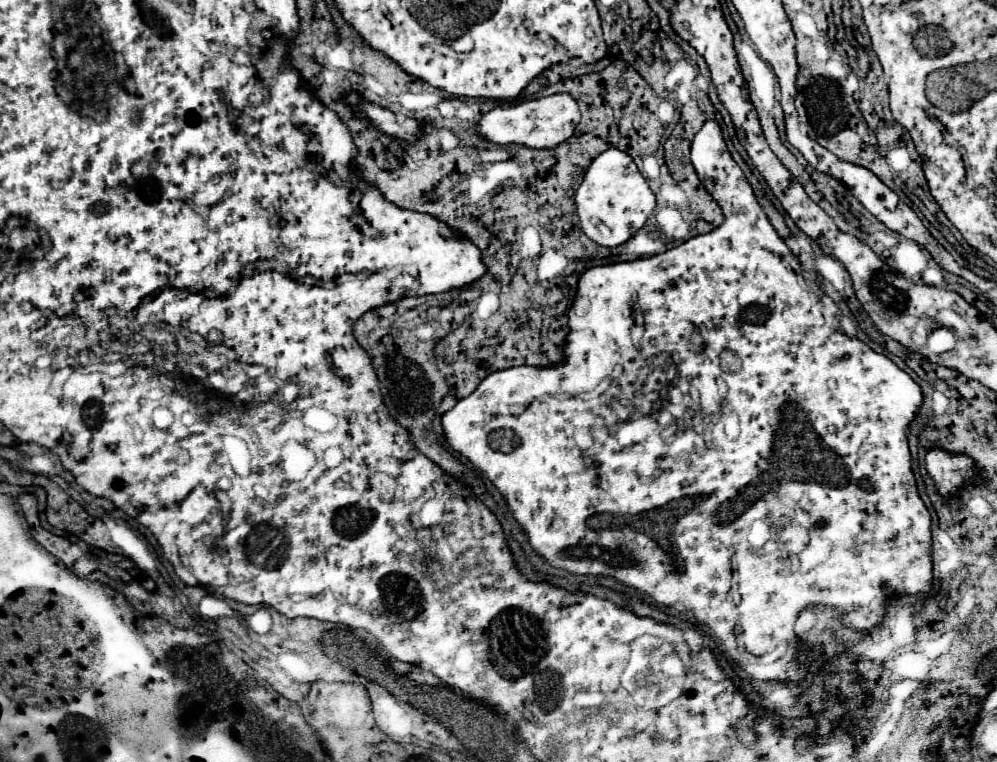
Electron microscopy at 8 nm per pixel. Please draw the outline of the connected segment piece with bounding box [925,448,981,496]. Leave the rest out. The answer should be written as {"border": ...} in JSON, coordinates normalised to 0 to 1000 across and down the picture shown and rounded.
{"border":[[[936,588],[930,593],[928,606],[930,619],[946,651],[960,648],[962,640],[972,633],[972,627],[980,627],[980,633],[984,633],[984,625],[976,622],[976,606],[972,606],[968,596],[948,596],[944,588]]]}

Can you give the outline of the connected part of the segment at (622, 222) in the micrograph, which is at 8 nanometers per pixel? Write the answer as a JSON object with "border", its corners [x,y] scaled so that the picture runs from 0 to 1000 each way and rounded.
{"border":[[[611,194],[609,199],[601,202],[589,220],[587,236],[577,255],[577,270],[585,304],[599,320],[617,325],[621,320],[627,320],[633,310],[637,310],[641,299],[647,297],[657,273],[657,255],[639,223],[635,207],[629,199]]]}

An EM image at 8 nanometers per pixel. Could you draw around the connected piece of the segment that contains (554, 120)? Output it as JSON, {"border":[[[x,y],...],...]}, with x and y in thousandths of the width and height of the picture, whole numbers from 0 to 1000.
{"border":[[[555,123],[541,131],[529,131],[513,142],[498,139],[482,152],[482,157],[474,165],[474,171],[484,178],[488,186],[509,192],[509,189],[523,189],[537,197],[557,194],[563,186],[571,184],[577,173],[577,165],[581,163],[583,150],[579,142],[579,134],[571,123]]]}

